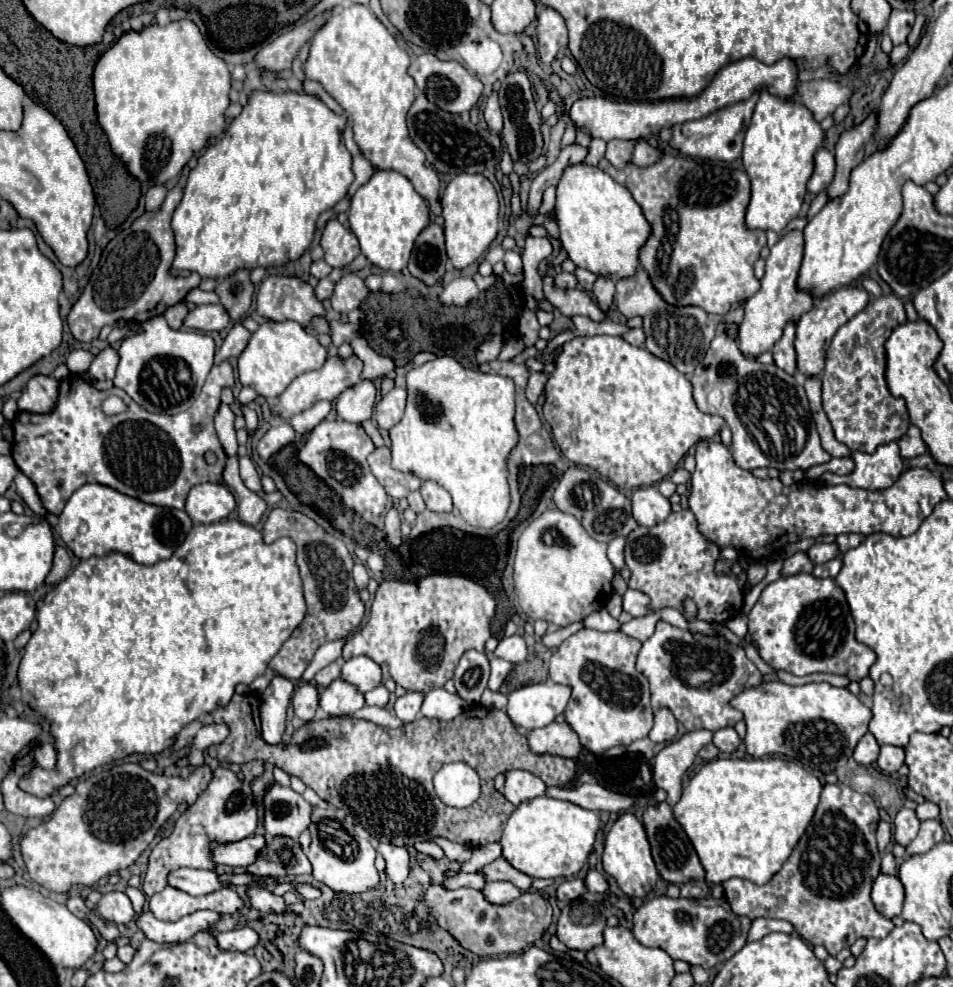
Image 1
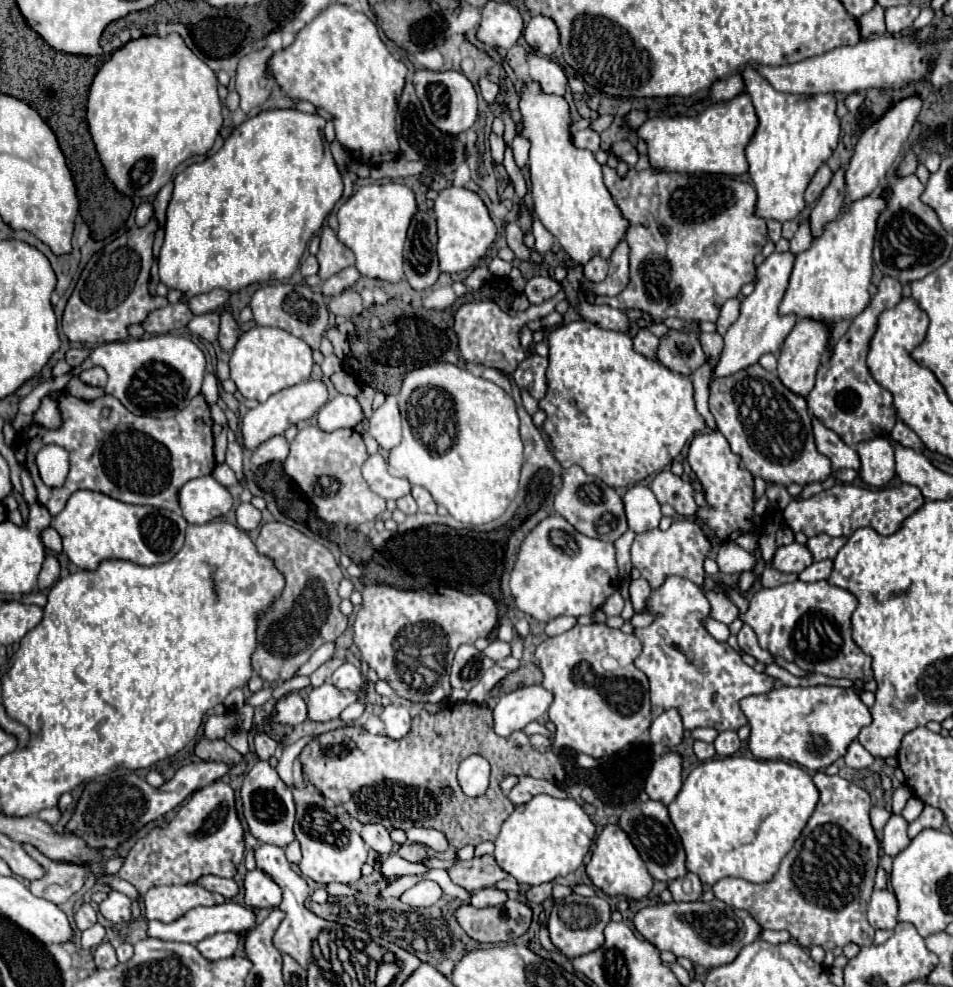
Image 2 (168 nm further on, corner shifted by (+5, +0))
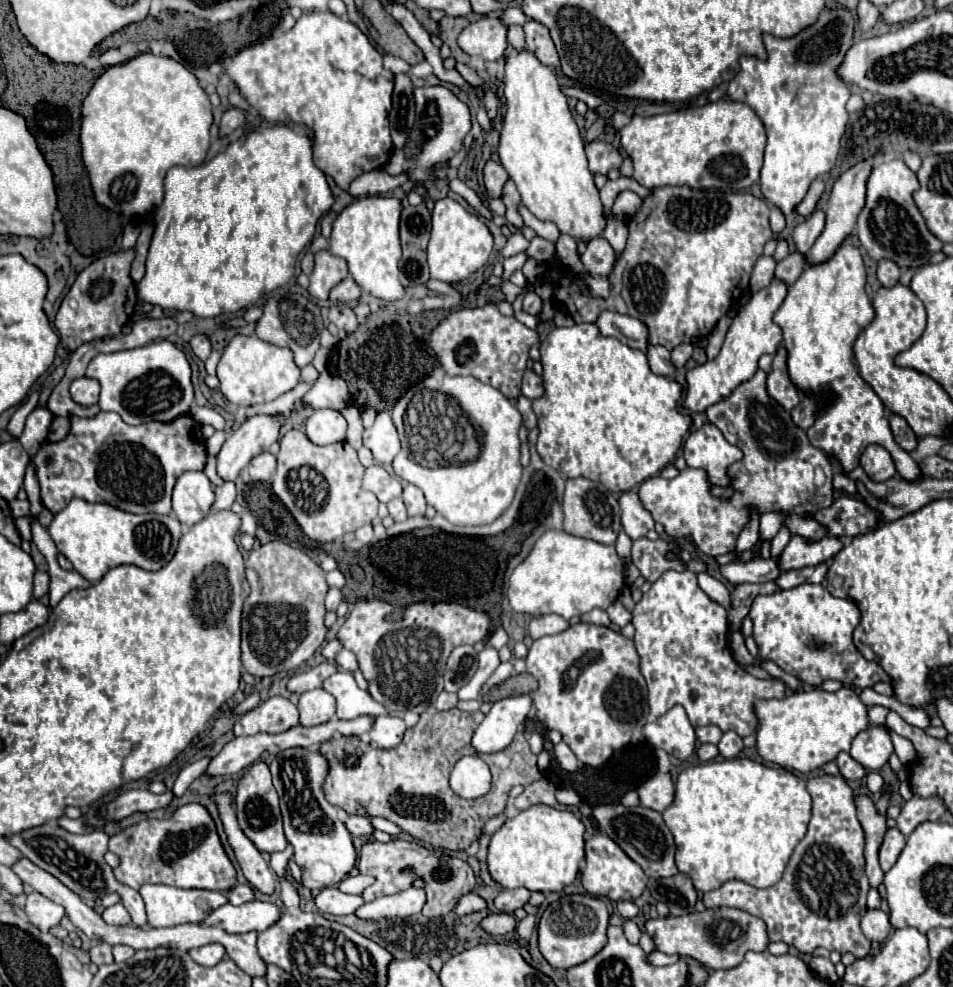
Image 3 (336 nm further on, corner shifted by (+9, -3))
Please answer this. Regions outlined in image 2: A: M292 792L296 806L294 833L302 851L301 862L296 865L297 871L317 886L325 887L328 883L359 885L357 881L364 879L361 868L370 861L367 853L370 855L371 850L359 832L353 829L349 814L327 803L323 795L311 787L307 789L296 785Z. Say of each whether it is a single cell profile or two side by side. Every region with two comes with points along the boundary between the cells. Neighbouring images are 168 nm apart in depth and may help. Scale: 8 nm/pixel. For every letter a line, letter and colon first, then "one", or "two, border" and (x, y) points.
A: one

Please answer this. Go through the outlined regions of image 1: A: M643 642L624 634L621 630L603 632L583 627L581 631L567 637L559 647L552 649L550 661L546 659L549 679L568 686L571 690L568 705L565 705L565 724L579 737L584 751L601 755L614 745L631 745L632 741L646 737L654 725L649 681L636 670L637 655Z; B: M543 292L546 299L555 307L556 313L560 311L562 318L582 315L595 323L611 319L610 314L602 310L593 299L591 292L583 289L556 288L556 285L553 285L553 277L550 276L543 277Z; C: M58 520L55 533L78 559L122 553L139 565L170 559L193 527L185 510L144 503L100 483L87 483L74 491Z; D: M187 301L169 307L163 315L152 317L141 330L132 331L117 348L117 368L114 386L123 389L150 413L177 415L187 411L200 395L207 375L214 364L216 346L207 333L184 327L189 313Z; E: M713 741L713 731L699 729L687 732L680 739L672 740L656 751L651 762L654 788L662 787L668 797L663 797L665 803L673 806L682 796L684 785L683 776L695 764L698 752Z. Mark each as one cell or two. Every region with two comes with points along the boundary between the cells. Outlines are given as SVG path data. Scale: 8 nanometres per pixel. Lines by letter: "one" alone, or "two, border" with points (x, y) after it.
A: one
B: one
C: one
D: two, border (163, 315), (171, 328), (183, 327)
E: one

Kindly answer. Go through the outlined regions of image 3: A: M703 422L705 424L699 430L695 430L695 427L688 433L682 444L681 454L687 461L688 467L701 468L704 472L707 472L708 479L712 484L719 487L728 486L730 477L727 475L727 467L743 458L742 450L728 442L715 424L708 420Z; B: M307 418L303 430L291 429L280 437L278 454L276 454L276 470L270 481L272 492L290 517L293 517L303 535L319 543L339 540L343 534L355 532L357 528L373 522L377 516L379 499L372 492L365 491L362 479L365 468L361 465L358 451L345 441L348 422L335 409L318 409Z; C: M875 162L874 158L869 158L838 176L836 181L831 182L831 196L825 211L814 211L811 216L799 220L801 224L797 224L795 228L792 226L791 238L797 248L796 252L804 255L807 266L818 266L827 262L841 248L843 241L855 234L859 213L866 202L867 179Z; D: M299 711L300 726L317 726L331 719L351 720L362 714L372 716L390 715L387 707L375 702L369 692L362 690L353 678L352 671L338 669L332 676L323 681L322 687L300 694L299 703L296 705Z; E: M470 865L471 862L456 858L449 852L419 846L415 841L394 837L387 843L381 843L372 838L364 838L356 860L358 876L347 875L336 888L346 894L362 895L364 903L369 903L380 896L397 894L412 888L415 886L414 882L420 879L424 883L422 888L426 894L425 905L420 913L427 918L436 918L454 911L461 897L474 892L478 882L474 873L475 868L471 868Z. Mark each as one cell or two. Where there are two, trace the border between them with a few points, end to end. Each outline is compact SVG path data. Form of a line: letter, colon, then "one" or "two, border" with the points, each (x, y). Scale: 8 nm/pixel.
A: one
B: two, border (303, 430), (314, 443), (319, 445), (334, 441), (344, 441)
C: two, border (824, 212), (824, 226), (817, 239), (804, 255)
D: two, border (322, 688), (328, 691), (334, 698), (334, 715), (336, 718)
E: two, border (359, 874), (368, 874), (372, 879), (371, 884), (362, 894)

